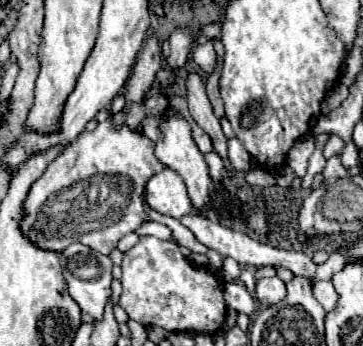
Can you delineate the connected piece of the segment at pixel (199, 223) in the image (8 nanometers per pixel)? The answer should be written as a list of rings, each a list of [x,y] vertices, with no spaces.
[[[187,214],[187,216],[181,218],[181,224],[187,226],[187,228],[197,236],[197,240],[203,242],[207,248],[219,252],[221,256],[231,256],[231,258],[235,258],[241,266],[255,266],[255,268],[259,268],[259,266],[289,268],[295,276],[305,276],[305,278],[311,278],[311,276],[315,274],[315,268],[317,268],[317,266],[315,266],[313,260],[311,260],[307,254],[303,254],[303,252],[273,248],[273,246],[269,246],[269,244],[263,244],[263,242],[259,242],[259,240],[249,238],[247,234],[235,232],[235,230],[231,230],[231,228],[227,228],[227,226],[221,226],[219,222],[211,222],[209,218],[205,218],[205,216],[201,216],[201,214]]]

